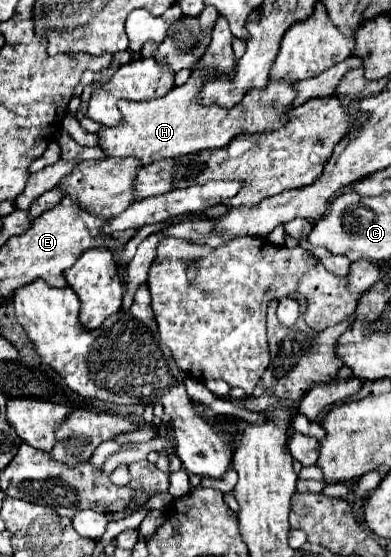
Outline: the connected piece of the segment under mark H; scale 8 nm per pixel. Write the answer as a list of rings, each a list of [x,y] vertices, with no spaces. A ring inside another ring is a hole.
[[[217,23],[213,29],[211,45],[207,47],[205,55],[199,59],[195,69],[191,71],[191,77],[185,85],[175,87],[165,97],[151,99],[151,101],[119,101],[119,109],[123,113],[123,123],[119,127],[103,127],[99,131],[101,147],[109,157],[127,157],[135,155],[145,165],[167,159],[167,157],[179,157],[193,151],[203,149],[217,149],[227,145],[231,139],[243,133],[263,133],[263,131],[275,131],[281,129],[289,117],[289,107],[293,99],[297,97],[297,91],[293,89],[293,83],[287,79],[269,79],[267,87],[263,89],[251,89],[245,93],[243,101],[237,103],[231,109],[219,107],[219,105],[201,105],[201,91],[209,81],[219,79],[221,75],[235,75],[237,59],[231,49],[231,31],[227,23]]]

